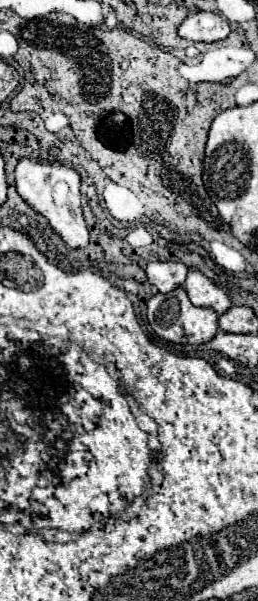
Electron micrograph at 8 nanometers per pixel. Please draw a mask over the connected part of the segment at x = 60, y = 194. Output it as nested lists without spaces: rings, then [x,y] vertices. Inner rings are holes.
[[[22,158],[16,166],[16,192],[20,198],[34,208],[34,212],[42,214],[50,228],[64,240],[68,250],[84,248],[88,244],[88,228],[82,218],[80,208],[80,174],[74,168],[60,164],[40,164],[28,158]]]

